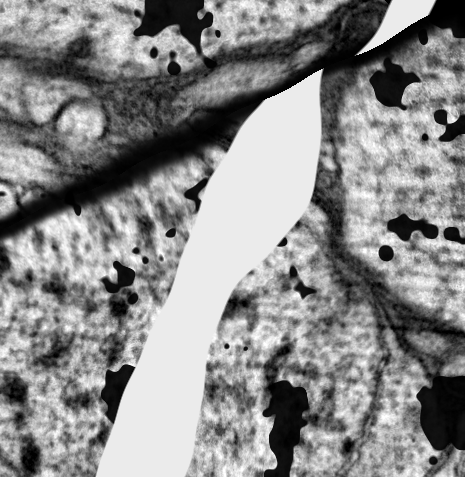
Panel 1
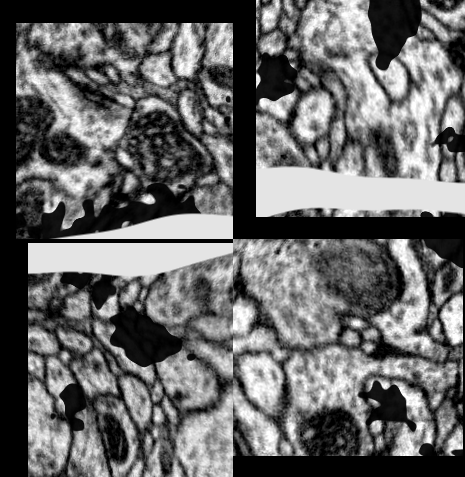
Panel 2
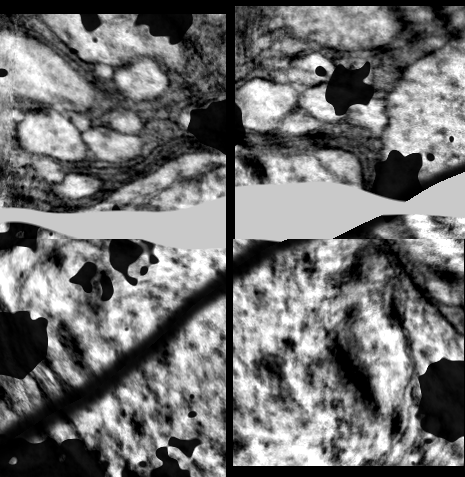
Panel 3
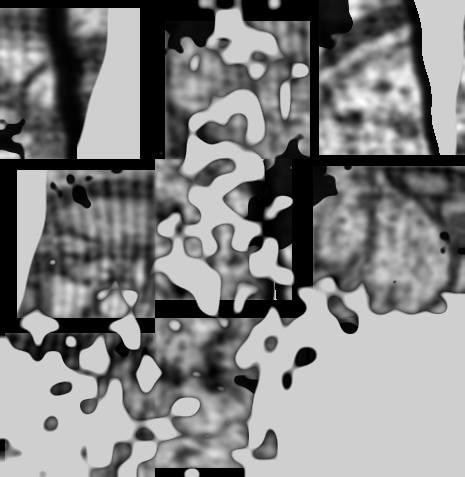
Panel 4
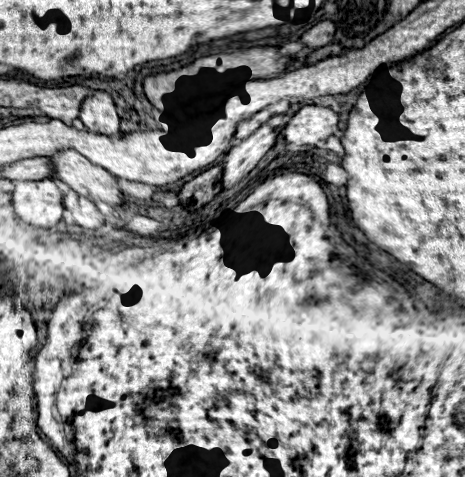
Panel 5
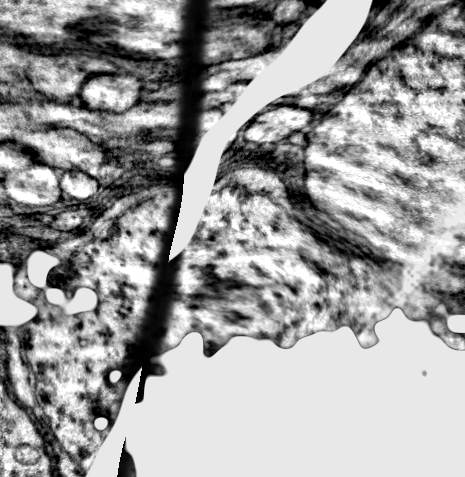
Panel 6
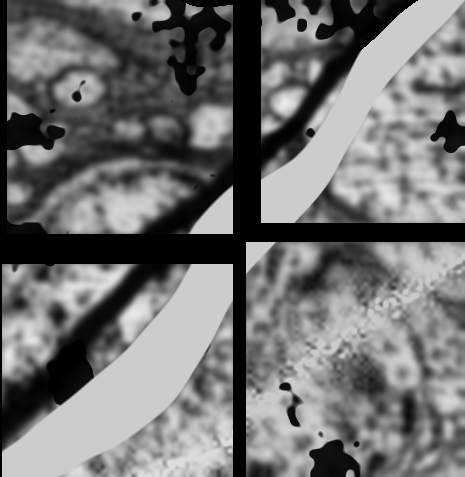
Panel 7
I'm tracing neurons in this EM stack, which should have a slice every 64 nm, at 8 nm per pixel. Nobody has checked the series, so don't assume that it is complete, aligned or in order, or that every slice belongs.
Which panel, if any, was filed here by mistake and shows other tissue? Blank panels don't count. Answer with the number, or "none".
2

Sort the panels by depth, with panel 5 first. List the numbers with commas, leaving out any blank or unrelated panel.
5, 6, 1, 4, 7, 3

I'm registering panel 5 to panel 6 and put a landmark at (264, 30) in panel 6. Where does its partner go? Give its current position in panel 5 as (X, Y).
(299, 48)

